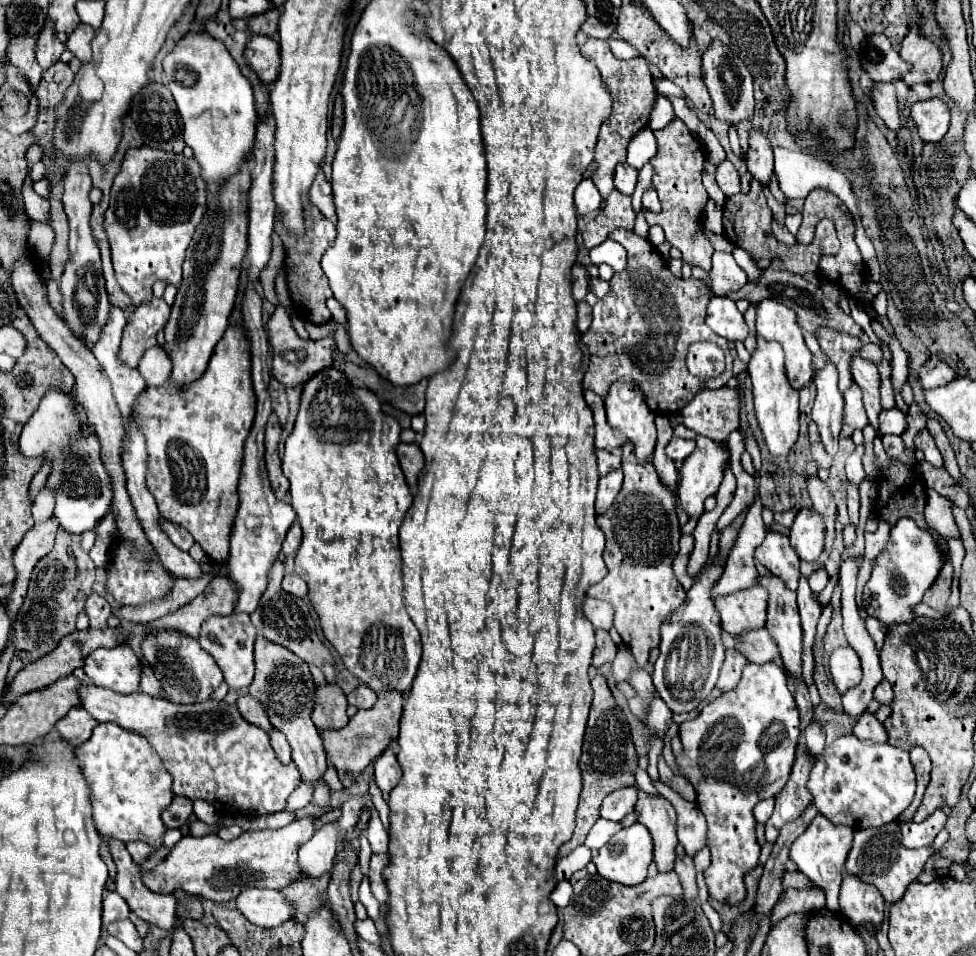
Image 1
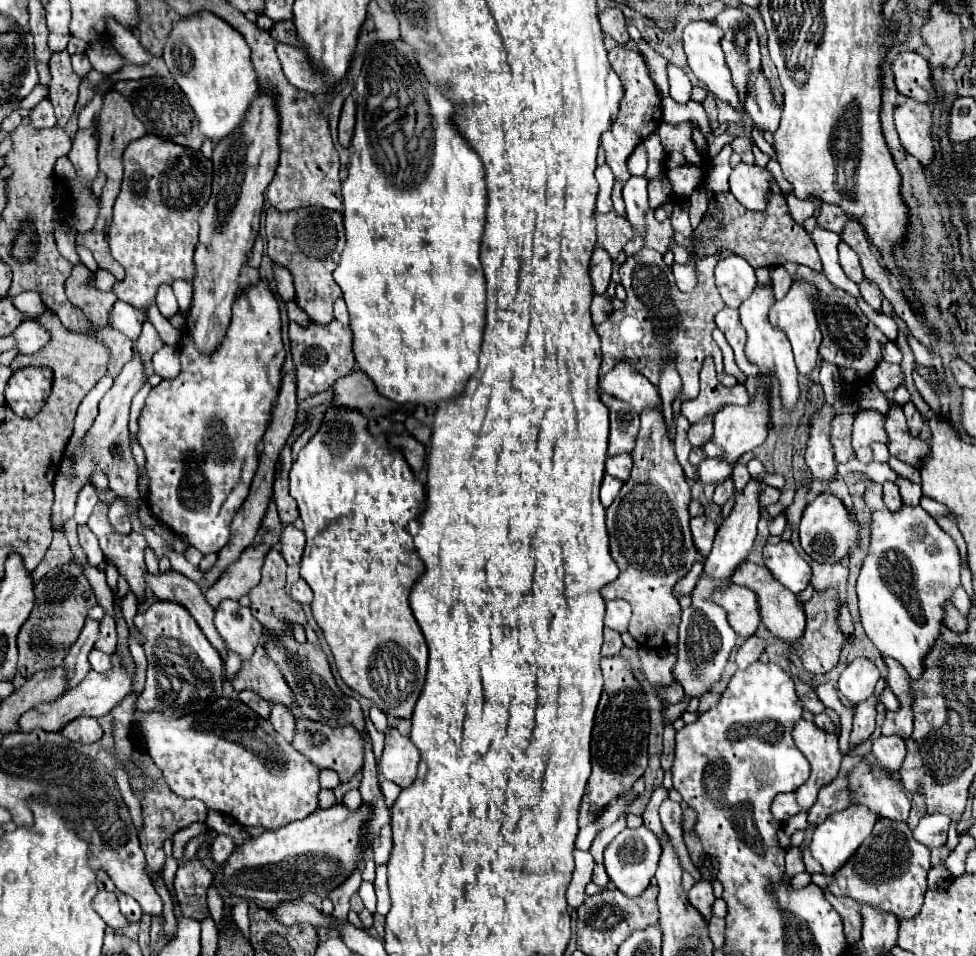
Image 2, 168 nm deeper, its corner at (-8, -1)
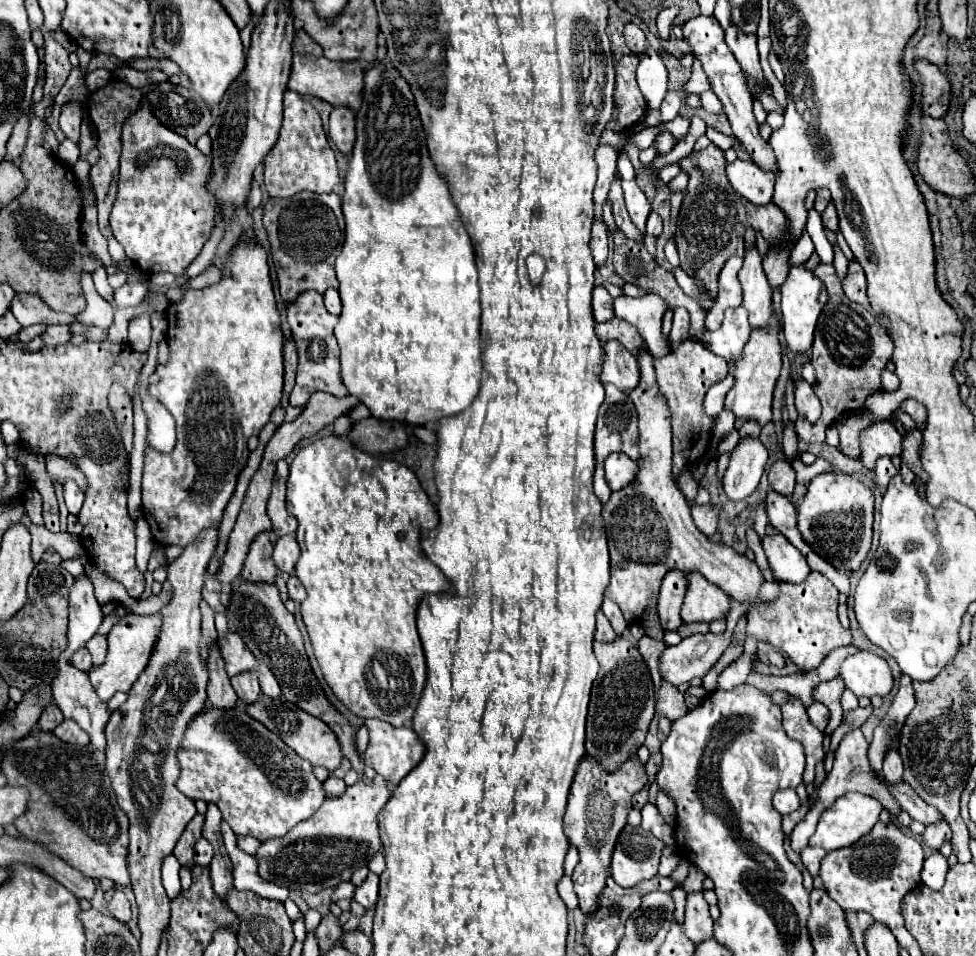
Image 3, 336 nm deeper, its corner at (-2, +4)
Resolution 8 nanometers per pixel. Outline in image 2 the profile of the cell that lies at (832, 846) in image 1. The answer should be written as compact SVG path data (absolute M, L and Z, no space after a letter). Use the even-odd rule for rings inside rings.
M850 806L846 810L834 812L832 816L828 816L822 824L816 826L814 834L812 834L812 842L810 842L810 850L812 856L822 864L824 868L824 876L832 876L842 864L846 864L846 860L858 850L858 846L870 836L874 824L880 820L880 814L874 814L870 810L866 810L866 806Z

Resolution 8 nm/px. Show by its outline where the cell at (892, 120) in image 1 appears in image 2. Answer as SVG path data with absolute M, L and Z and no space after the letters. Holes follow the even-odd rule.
M906 98L894 110L894 120L906 152L912 154L920 164L928 166L934 158L930 106L914 102L912 98Z

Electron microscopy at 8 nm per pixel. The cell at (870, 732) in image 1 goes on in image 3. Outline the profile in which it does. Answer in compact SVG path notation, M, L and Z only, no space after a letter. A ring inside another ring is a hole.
M884 761L884 777L888 783L896 783L896 781L902 781L902 761Z

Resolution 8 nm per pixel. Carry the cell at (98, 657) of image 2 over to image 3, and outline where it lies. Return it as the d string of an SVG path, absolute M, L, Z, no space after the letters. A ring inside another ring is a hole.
M80 649L80 653L76 653L76 657L72 657L72 663L82 669L82 671L88 671L92 667L92 657L90 657L90 651L88 649Z

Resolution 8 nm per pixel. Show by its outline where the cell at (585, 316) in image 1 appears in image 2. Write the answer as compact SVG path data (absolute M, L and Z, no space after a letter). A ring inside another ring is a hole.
M596 294L594 300L592 300L592 320L594 320L594 324L602 324L612 312L614 312L614 308L612 308L610 300L606 296Z

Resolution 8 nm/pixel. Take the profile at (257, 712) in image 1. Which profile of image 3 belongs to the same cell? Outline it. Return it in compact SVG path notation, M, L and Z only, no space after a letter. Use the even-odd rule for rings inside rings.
M242 673L240 677L232 677L230 681L232 681L232 687L242 705L252 705L258 701L260 685L258 685L256 673Z

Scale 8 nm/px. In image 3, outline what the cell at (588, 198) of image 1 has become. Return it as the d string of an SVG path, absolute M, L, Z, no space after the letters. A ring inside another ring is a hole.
M598 147L596 151L596 163L598 163L598 181L594 189L594 205L602 207L606 203L606 195L612 183L612 177L616 173L616 159L618 151L612 147Z

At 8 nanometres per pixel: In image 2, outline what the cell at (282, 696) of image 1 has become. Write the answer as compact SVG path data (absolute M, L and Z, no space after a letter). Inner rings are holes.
M258 646L258 650L254 650L250 662L246 662L246 666L236 672L236 676L232 678L232 686L236 692L252 690L266 700L278 698L286 706L290 706L290 708L294 706L292 690L284 682L278 666L266 656L262 646Z

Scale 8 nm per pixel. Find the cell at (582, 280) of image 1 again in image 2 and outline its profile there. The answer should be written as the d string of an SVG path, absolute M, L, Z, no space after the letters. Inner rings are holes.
M596 246L594 254L592 254L592 262L590 262L590 276L594 282L596 294L606 292L608 282L610 282L610 274L612 274L612 258L602 246Z

